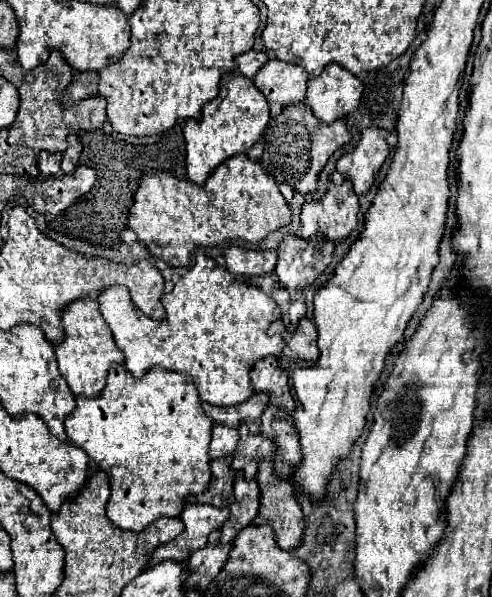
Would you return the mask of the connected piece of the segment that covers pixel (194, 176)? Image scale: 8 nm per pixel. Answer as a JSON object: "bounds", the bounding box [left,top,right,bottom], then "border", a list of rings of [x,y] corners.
{"bounds":[184,72,270,186],"border":[[[236,72],[224,74],[220,80],[218,98],[202,108],[200,120],[188,120],[184,124],[188,178],[194,184],[204,186],[206,178],[212,174],[212,170],[216,170],[216,166],[220,166],[220,162],[236,154],[244,154],[248,148],[252,148],[260,140],[268,122],[270,122],[268,100],[260,94],[254,82]]]}

